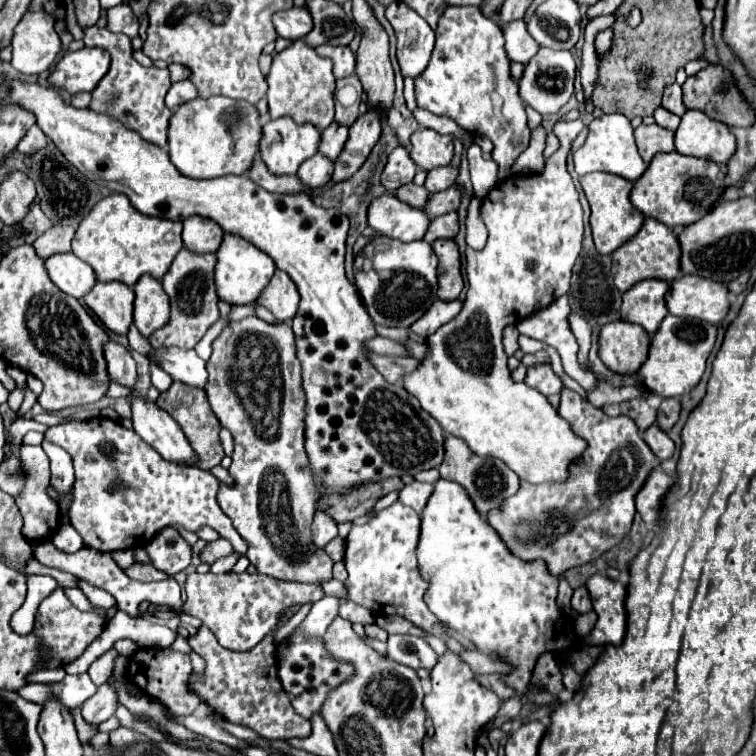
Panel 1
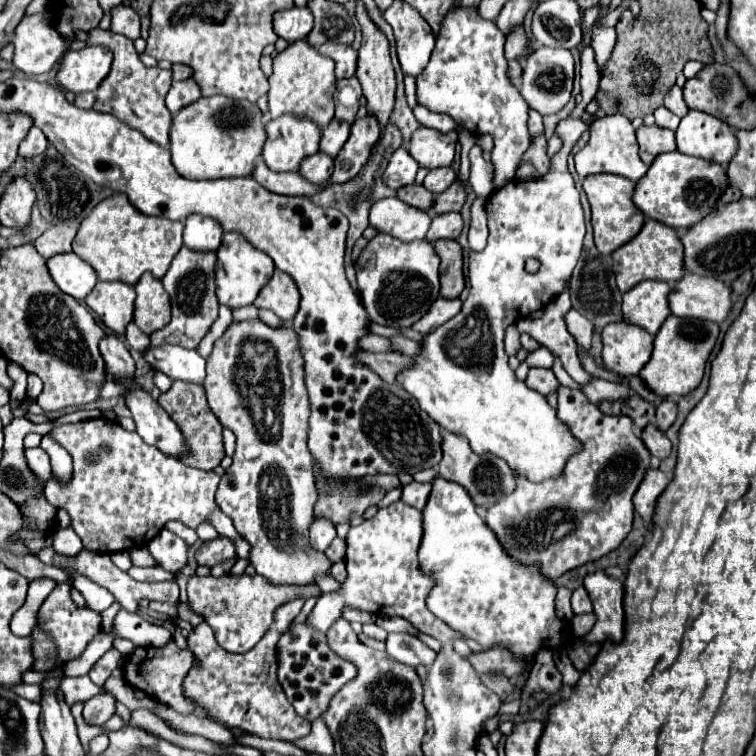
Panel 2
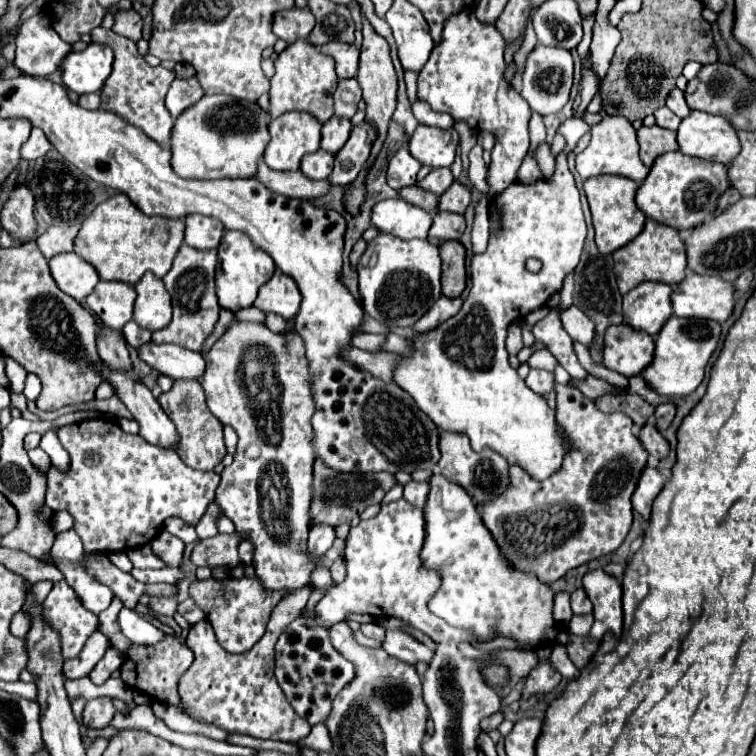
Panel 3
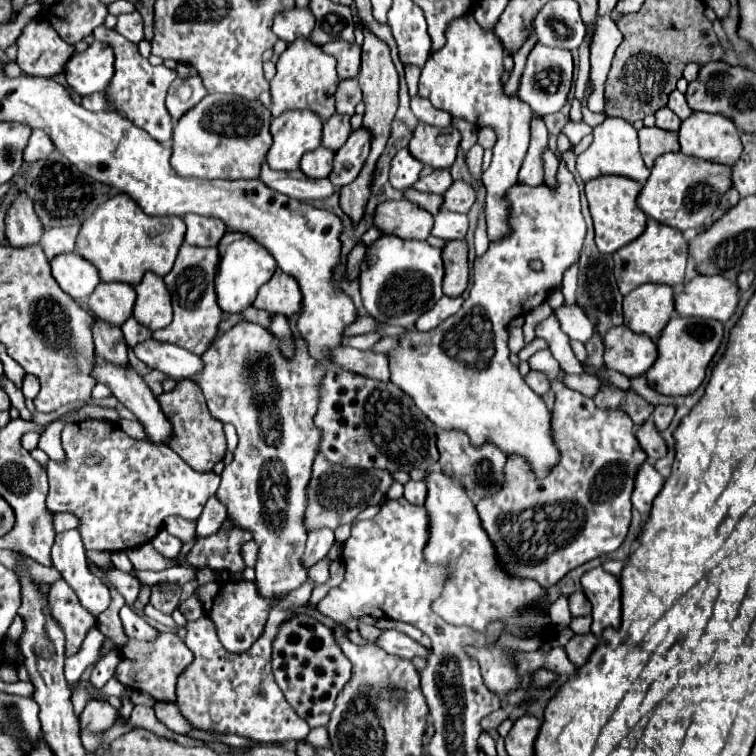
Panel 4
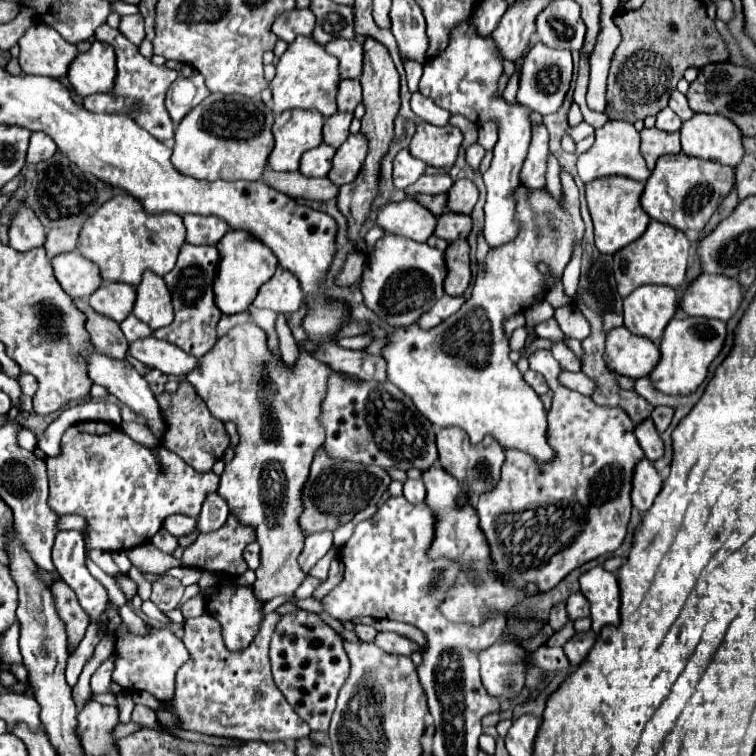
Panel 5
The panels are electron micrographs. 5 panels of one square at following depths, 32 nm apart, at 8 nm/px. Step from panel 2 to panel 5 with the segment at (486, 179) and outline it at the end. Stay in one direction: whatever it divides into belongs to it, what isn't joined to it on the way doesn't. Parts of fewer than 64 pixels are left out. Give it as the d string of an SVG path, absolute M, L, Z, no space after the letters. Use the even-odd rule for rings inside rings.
M474 142L474 144L466 150L466 160L468 160L468 164L470 164L472 168L478 168L480 162L482 162L482 158L484 158L484 154L486 154L486 150L484 150L478 142Z

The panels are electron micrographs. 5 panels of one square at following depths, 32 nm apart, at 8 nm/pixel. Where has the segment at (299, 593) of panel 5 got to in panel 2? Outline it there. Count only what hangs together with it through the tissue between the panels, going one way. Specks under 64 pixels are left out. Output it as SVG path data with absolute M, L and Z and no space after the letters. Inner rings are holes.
M302 596L290 600L288 604L282 604L276 610L276 620L272 620L272 628L268 628L256 648L244 654L224 652L224 648L216 644L212 628L208 628L208 624L204 622L198 624L188 634L188 648L194 652L198 664L194 664L188 672L188 678L184 678L184 696L192 700L196 708L202 708L206 718L222 724L228 730L240 728L252 736L286 742L306 736L310 730L308 720L296 716L292 704L288 704L288 698L284 696L284 690L276 680L276 642L282 636L280 632L284 632L288 624L300 614L304 602L306 600Z

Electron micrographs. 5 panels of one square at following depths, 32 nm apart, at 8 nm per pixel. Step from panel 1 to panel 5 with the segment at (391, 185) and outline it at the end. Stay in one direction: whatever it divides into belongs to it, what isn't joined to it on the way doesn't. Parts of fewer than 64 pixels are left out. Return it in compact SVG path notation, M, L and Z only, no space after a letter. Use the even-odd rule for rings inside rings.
M400 150L394 160L394 184L396 188L404 190L406 186L414 184L426 170L426 164L414 158L408 150Z

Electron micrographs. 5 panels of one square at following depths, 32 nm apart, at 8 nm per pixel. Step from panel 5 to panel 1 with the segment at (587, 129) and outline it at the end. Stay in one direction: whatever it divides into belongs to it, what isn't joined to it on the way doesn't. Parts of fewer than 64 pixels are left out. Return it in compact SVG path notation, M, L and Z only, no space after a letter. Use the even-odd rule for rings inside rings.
M580 120L558 122L554 126L554 134L560 140L560 148L546 160L546 168L542 174L528 176L512 176L502 184L496 184L482 204L482 218L488 228L488 244L484 250L476 252L472 248L466 250L466 278L468 278L468 294L464 306L456 318L438 328L432 336L426 338L428 352L420 360L418 368L404 376L404 388L418 398L420 406L438 420L444 432L466 440L470 450L478 456L500 458L512 468L522 480L540 484L540 482L560 482L568 478L568 466L582 456L586 450L584 440L576 436L566 420L562 420L552 408L552 404L538 390L518 384L512 380L510 368L506 364L508 356L502 346L502 330L508 324L516 324L554 300L570 288L572 266L582 248L584 236L584 220L582 206L578 200L578 192L574 188L572 176L566 170L566 156L570 152L572 140L582 132L584 124ZM534 262L536 268L530 270L528 264Z

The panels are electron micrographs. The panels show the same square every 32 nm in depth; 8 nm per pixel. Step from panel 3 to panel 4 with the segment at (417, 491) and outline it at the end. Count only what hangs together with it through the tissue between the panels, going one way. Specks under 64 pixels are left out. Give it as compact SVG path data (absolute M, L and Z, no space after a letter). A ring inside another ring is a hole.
M408 480L404 484L404 498L410 502L410 504L424 504L426 500L426 484L424 482L414 482L414 480Z

